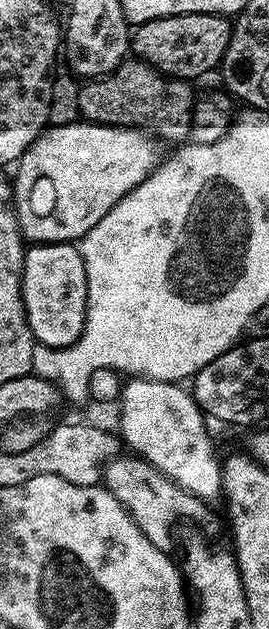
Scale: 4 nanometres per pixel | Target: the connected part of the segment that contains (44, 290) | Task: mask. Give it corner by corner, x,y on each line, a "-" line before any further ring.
36,243
26,248
23,257
23,304
27,310
27,320
31,326
31,331
35,334
36,344
44,347
71,347
81,338
87,316
87,274
85,273
83,252
75,243

